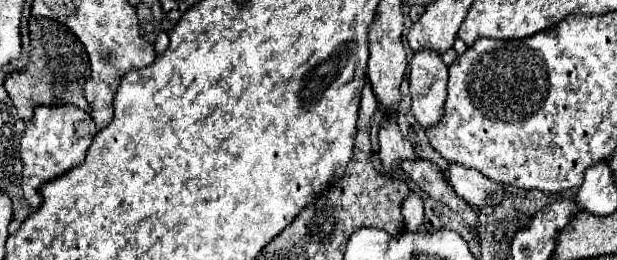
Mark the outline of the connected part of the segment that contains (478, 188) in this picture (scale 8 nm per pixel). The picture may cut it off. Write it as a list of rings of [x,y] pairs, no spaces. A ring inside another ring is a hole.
[[[450,164],[446,178],[452,184],[454,192],[460,194],[460,198],[470,206],[498,206],[504,198],[504,186],[488,180],[478,170]]]

